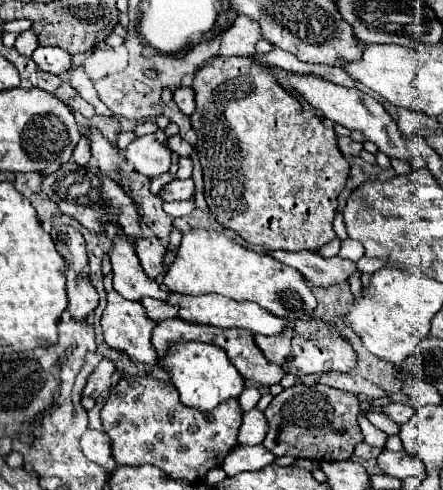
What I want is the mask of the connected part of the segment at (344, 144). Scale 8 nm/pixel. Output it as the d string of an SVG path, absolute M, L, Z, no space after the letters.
M339 137L337 143L339 143L339 149L341 149L341 153L343 153L345 157L349 157L349 155L359 155L359 151L363 149L363 145L357 143L357 141L353 141L351 137Z

